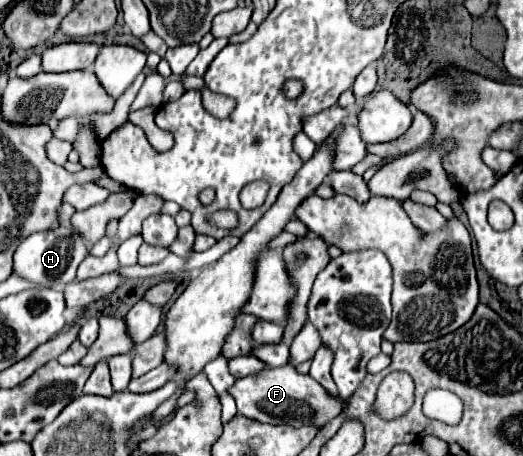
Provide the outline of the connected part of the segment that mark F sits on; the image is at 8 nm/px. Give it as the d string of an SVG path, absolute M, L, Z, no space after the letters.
M292 365L264 367L256 375L236 379L236 383L232 385L232 389L228 389L228 393L234 397L240 415L256 419L260 423L274 423L274 425L284 423L292 427L300 427L302 423L308 423L320 429L342 411L340 399L328 397L324 389L320 389L320 385L312 381L310 375L298 373Z

